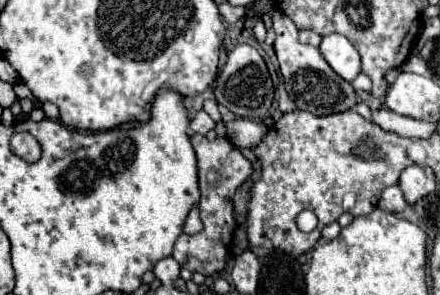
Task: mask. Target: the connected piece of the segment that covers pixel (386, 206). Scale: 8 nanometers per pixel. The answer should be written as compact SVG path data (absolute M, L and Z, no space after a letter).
M388 186L382 192L382 198L380 198L378 206L382 210L388 210L388 212L402 212L406 208L406 200L404 200L402 190L398 186Z

